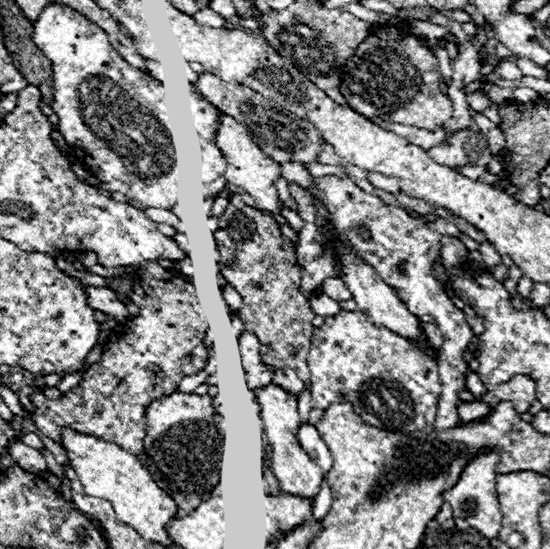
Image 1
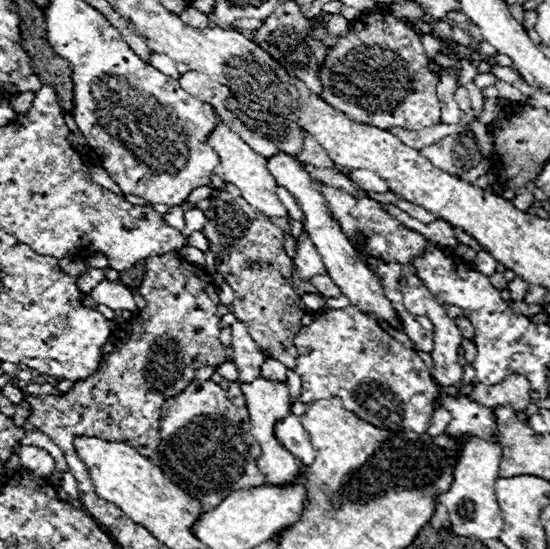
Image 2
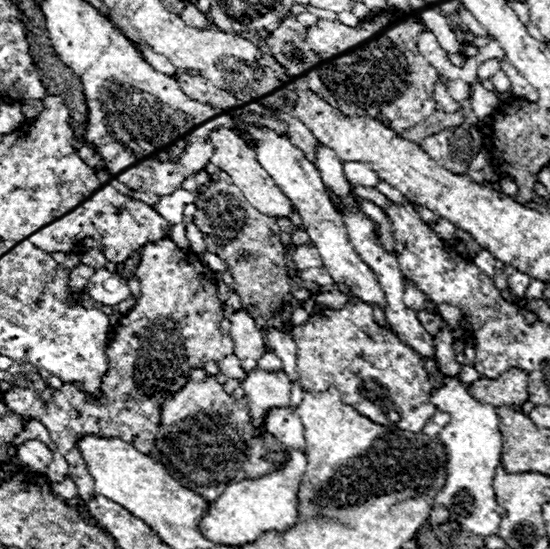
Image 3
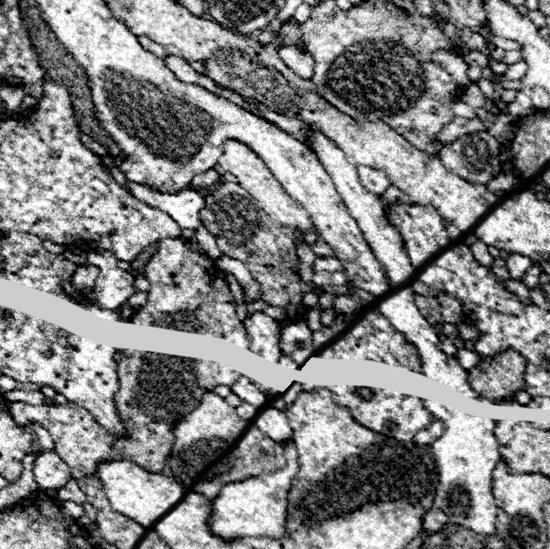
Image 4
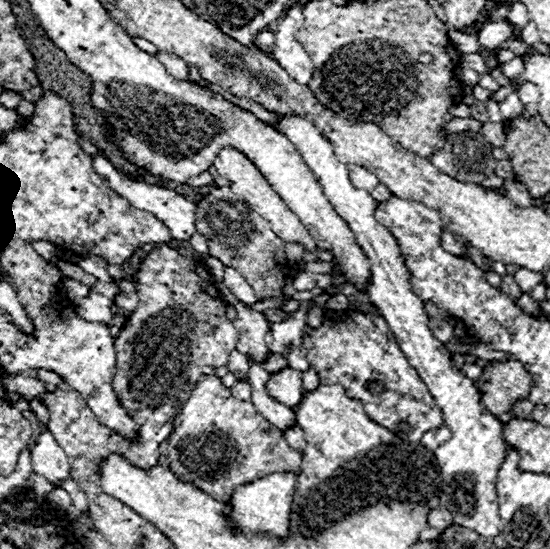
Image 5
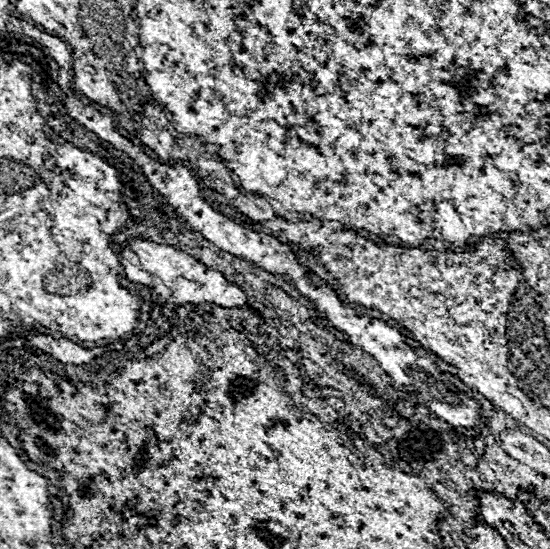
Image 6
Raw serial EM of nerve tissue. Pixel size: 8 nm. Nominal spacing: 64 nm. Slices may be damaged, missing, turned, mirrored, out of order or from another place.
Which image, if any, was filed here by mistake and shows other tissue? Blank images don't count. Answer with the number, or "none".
6

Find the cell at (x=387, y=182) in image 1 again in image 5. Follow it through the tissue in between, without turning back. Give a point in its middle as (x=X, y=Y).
(x=362, y=179)

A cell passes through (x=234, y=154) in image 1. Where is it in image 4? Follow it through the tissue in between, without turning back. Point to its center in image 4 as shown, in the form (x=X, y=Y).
(x=240, y=161)

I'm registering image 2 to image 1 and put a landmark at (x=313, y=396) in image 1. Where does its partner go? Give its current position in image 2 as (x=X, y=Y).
(x=300, y=393)

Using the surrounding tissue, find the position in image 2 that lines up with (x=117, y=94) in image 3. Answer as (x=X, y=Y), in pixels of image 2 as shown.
(x=112, y=86)

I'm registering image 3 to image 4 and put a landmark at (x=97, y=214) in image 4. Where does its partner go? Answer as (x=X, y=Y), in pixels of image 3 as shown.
(x=86, y=212)

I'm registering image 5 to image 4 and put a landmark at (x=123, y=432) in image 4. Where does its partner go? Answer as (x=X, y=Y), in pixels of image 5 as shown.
(x=118, y=419)

